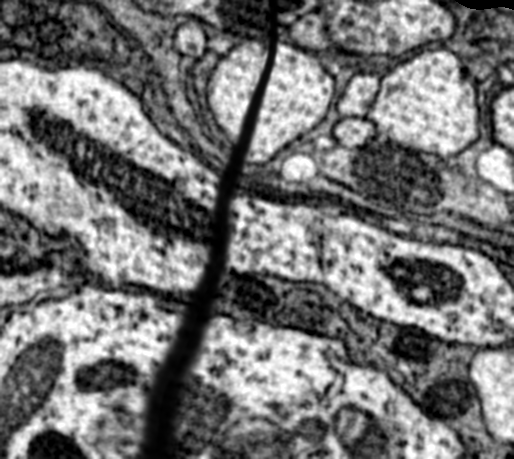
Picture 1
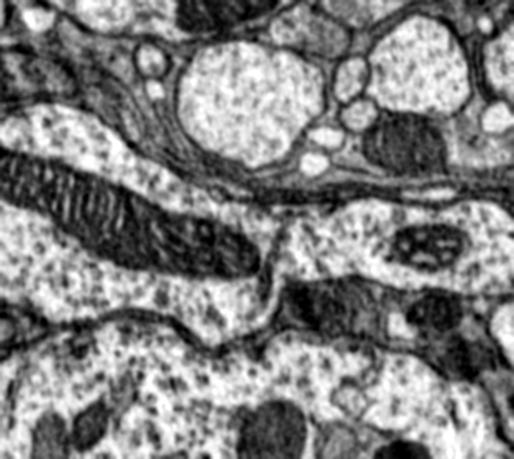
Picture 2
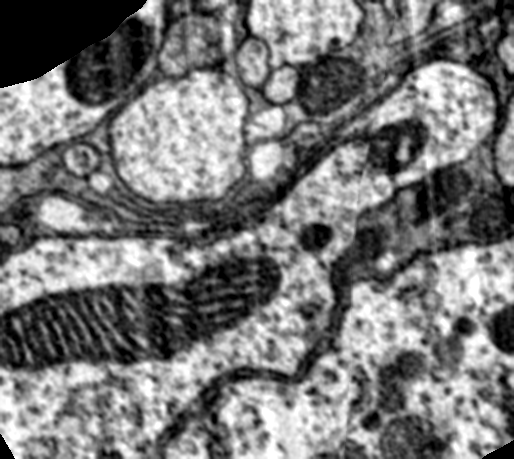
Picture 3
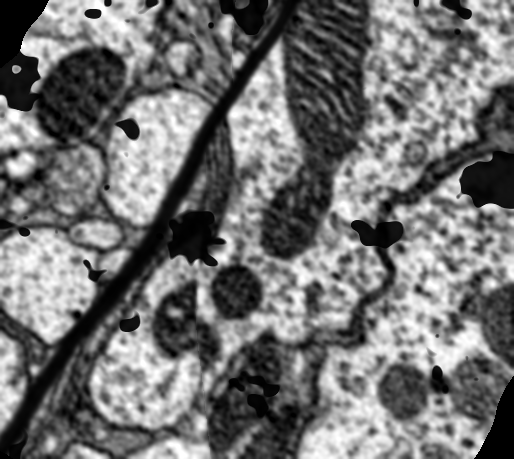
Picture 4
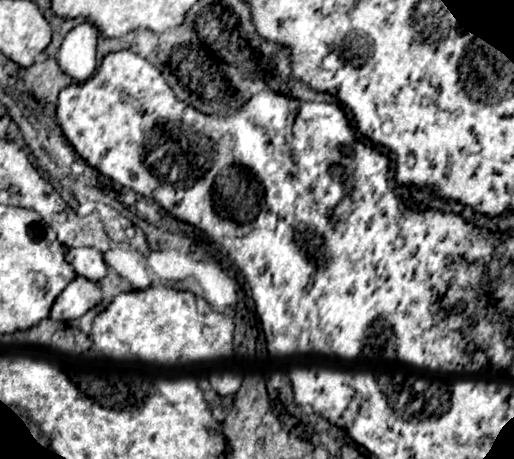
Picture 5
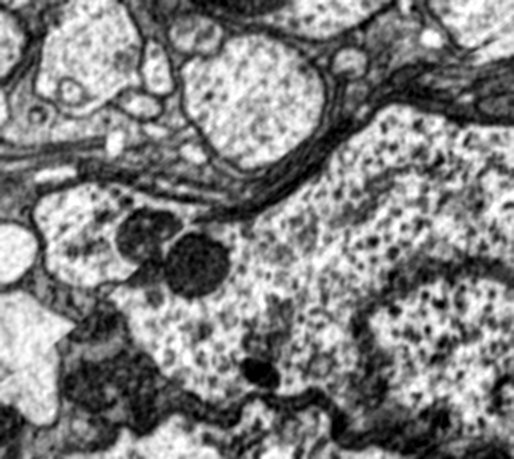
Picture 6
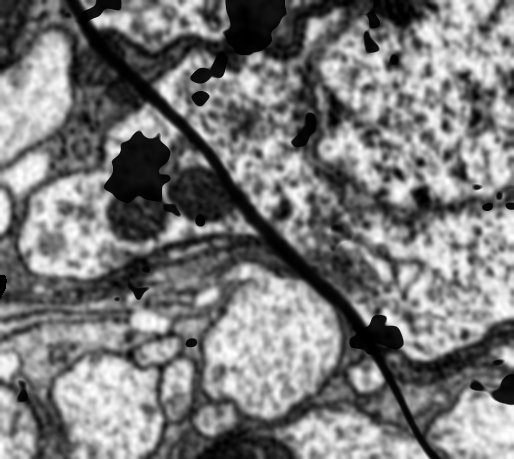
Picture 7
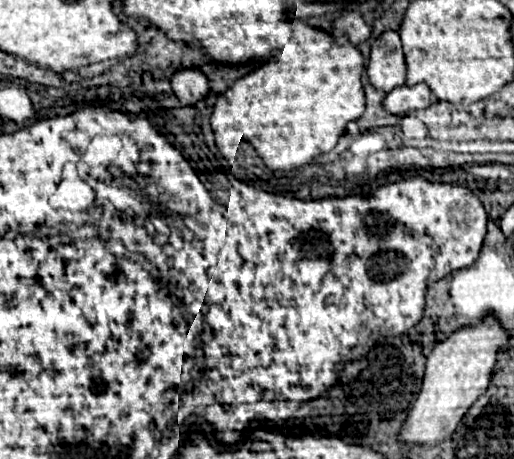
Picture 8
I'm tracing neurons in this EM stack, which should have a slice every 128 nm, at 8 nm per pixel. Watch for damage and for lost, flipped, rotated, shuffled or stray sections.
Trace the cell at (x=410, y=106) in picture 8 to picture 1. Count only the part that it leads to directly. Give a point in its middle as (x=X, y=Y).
(x=354, y=133)

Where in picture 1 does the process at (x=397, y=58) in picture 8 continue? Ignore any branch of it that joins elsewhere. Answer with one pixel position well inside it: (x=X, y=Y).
(x=359, y=95)

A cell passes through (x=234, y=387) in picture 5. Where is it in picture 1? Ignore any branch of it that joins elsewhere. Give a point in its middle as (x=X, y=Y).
(x=190, y=39)

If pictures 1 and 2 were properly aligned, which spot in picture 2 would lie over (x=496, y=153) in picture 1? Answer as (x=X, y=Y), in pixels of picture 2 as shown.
(x=486, y=102)

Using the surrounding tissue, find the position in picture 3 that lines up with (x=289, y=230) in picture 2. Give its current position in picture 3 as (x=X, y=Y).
(x=283, y=223)

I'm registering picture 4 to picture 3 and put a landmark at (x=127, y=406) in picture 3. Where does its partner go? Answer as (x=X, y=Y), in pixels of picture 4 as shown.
(x=404, y=105)

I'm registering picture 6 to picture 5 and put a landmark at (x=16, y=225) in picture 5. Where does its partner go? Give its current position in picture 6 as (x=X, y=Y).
(x=69, y=88)

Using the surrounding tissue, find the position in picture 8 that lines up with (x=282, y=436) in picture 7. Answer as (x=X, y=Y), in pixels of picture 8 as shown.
(x=268, y=36)

